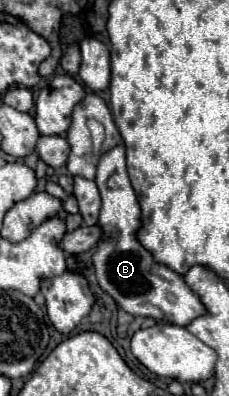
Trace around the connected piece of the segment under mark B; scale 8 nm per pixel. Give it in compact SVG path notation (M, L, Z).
M117 145L101 155L97 165L95 183L101 191L103 207L99 215L99 225L103 225L105 239L101 241L93 253L95 275L99 287L109 293L117 305L139 317L151 317L155 321L165 321L171 325L187 327L193 319L205 315L205 305L201 299L189 289L185 279L165 265L155 263L151 253L147 253L139 241L135 241L135 229L139 229L139 203L135 191L131 189L127 165L125 165L125 147Z

